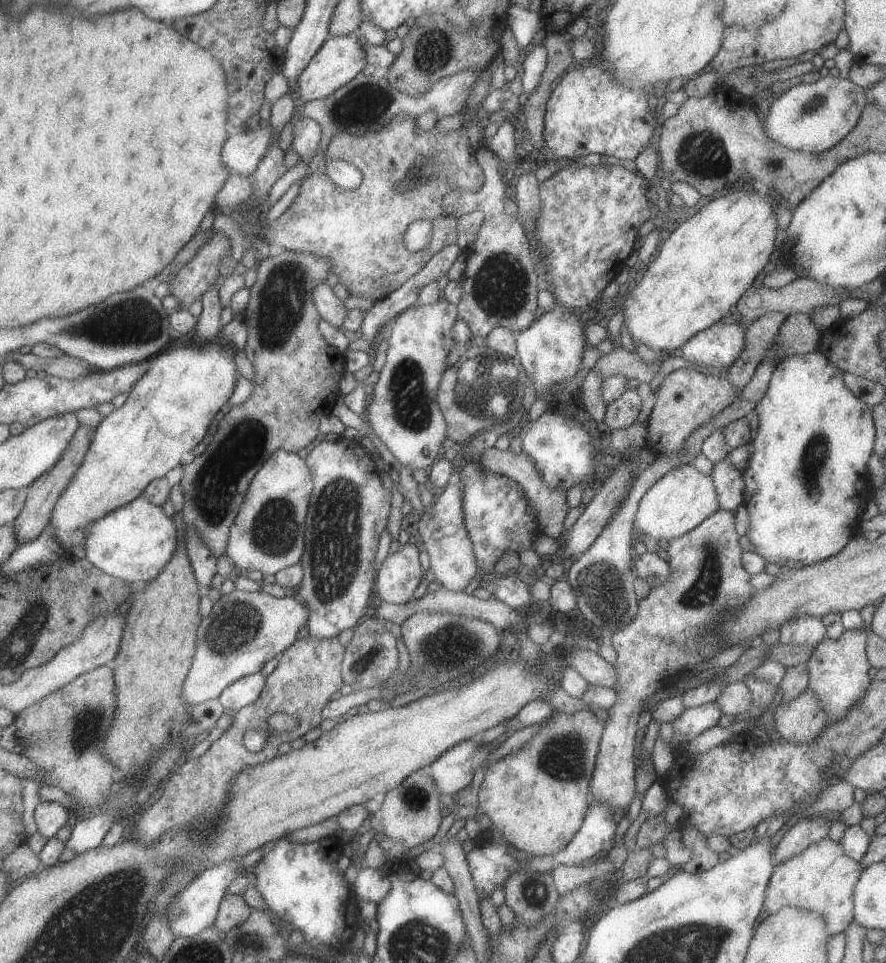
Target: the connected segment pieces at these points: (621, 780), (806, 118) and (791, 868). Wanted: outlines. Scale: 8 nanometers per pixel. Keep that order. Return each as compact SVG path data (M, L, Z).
M718 509L705 518L698 526L682 536L671 538L668 542L668 564L670 576L660 588L654 587L639 601L639 611L635 619L613 634L613 647L617 652L617 683L614 690L617 699L609 708L608 720L601 736L597 763L593 770L589 792L591 800L599 805L606 805L614 820L619 823L626 815L632 799L635 797L635 780L637 778L634 748L639 738L636 724L642 708L656 692L678 683L691 675L692 671L702 666L706 660L727 648L721 635L723 623L731 616L745 608L757 591L750 583L751 574L742 564L744 552L738 543L741 536L736 531L736 511Z
M827 75L815 83L793 86L783 95L770 100L767 120L764 123L768 138L776 144L820 154L838 144L858 124L868 104L865 89L850 79Z
M823 838L773 867L766 889L765 909L769 914L776 914L783 906L817 912L825 918L829 936L838 934L855 920L853 890L863 869L844 852L840 840Z

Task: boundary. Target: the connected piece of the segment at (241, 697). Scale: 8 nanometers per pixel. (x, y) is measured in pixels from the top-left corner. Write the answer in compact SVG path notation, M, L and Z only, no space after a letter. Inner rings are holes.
M262 671L246 675L227 686L218 700L222 703L226 712L234 714L258 700L266 681L267 677L262 674Z

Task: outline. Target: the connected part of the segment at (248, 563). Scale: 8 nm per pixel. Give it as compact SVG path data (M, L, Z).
M284 449L274 451L258 469L249 490L242 501L241 509L229 532L229 544L225 550L233 567L244 570L258 570L265 574L276 574L283 568L298 564L305 547L305 515L313 491L313 478L306 464L298 453Z

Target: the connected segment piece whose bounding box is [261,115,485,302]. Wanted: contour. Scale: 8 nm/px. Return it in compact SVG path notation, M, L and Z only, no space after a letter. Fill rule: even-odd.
M396 115L379 131L353 135L344 129L332 137L318 163L301 180L297 198L261 234L270 245L278 244L286 251L312 253L331 261L331 272L338 276L350 295L381 301L422 270L434 254L457 242L456 225L459 218L445 212L442 198L446 198L446 194L454 194L454 190L478 192L484 181L482 167L470 147L465 125L448 134L439 131L418 132L415 116ZM340 158L353 162L363 172L364 178L358 188L348 190L337 186L325 173L323 164ZM418 219L433 222L432 240L423 251L410 252L405 247L404 233L408 225Z

